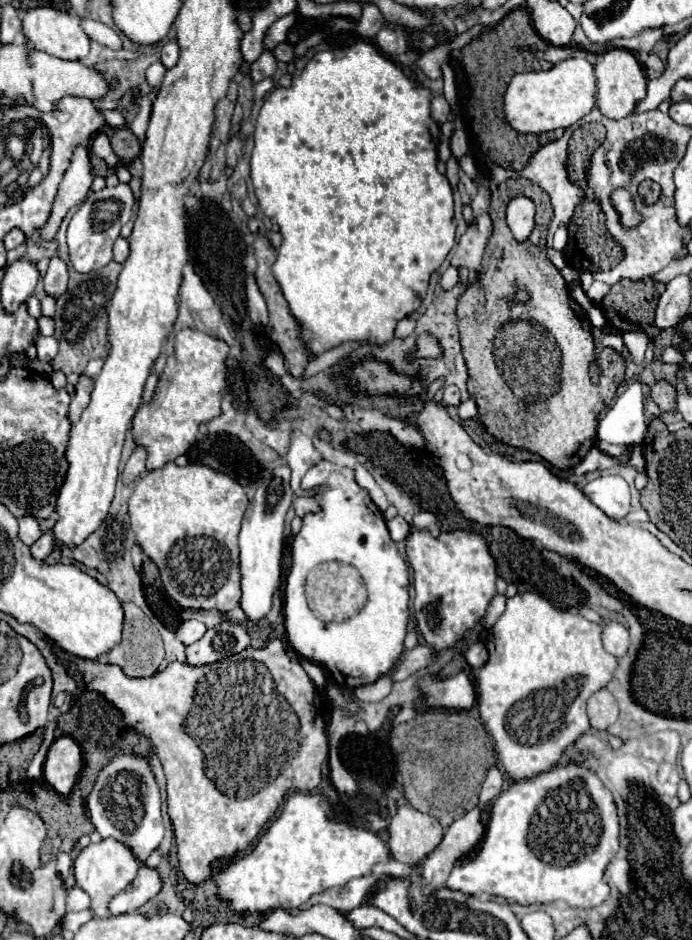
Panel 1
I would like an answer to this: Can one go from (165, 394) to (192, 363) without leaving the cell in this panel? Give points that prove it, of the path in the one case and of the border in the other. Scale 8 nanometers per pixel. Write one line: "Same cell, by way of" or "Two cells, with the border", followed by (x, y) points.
Same cell, by way of (176, 379)

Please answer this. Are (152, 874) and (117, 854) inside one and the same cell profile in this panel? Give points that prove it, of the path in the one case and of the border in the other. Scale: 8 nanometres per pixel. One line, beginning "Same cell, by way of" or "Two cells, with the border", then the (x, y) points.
Two cells, with the border (109, 916), (108, 903), (112, 900), (112, 897), (124, 892), (124, 889), (127, 889), (136, 880), (139, 870), (145, 866)

